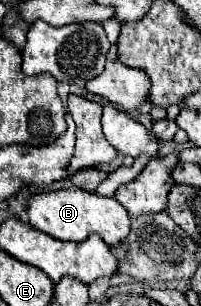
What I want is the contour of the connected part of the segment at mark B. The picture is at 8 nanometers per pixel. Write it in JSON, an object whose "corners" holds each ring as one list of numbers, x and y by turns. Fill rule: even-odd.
{"corners":[[83,187,35,193,27,201,27,215,35,229,63,241,83,241,89,233,97,233,107,245,117,245,129,233,127,209,115,197,101,197]]}

